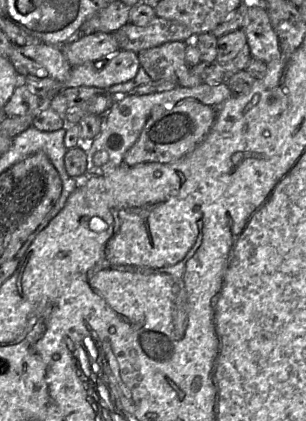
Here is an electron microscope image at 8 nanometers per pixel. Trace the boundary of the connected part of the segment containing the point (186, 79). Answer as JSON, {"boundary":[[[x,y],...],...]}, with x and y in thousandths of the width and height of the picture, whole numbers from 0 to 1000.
{"boundary":[[[562,97],[464,119],[448,126],[458,154],[497,192],[556,192],[588,207],[637,207],[670,197],[627,176],[608,150],[614,102]]]}

